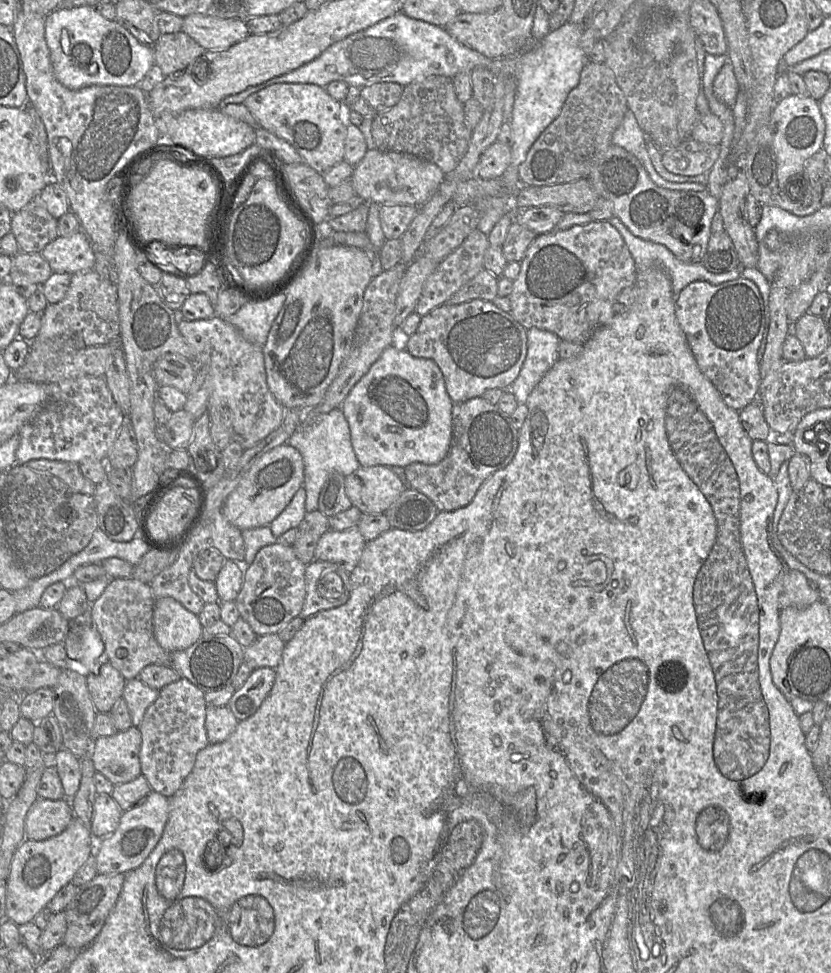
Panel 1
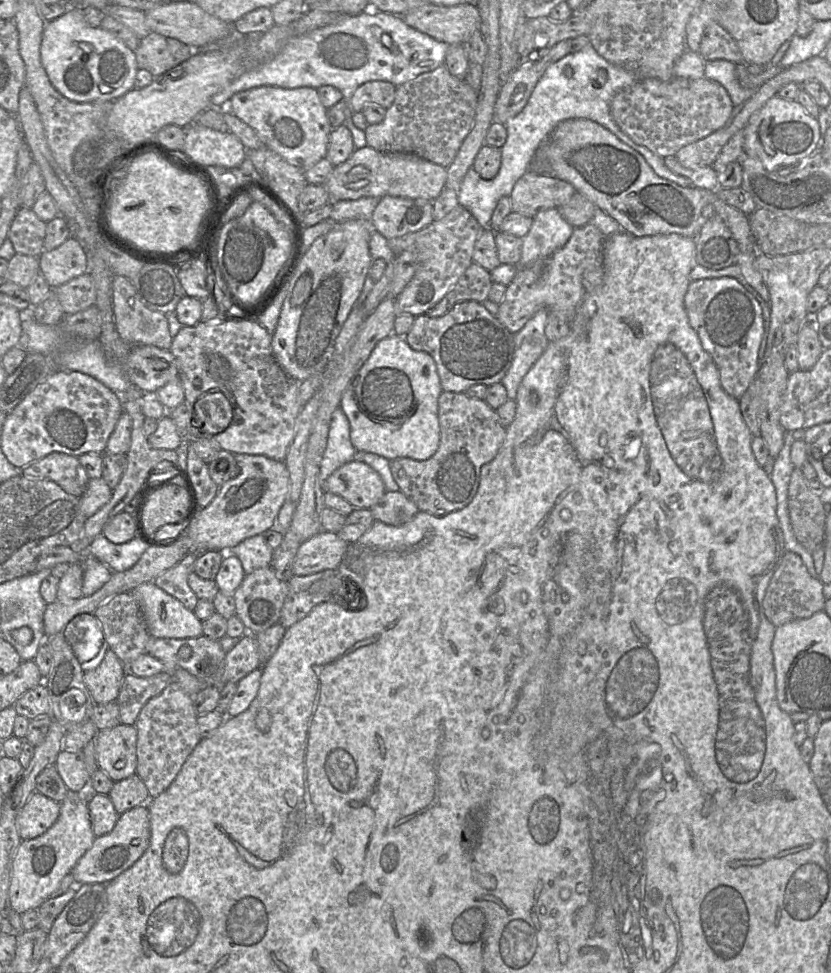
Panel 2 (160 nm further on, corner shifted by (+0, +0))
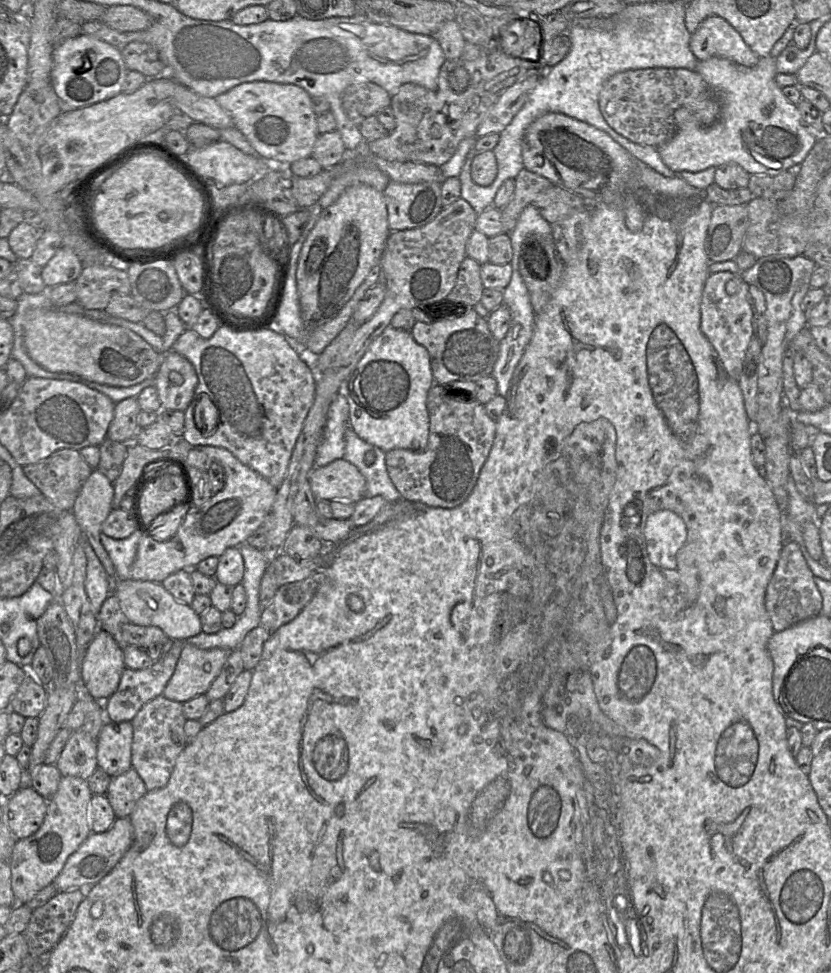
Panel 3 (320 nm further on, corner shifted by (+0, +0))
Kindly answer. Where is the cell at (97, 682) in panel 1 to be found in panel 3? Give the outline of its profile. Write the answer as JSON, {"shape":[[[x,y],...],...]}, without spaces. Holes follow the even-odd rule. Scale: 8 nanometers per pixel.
{"shape":[[[99,629],[83,654],[81,687],[94,700],[105,702],[117,689],[125,669],[121,646]]]}

